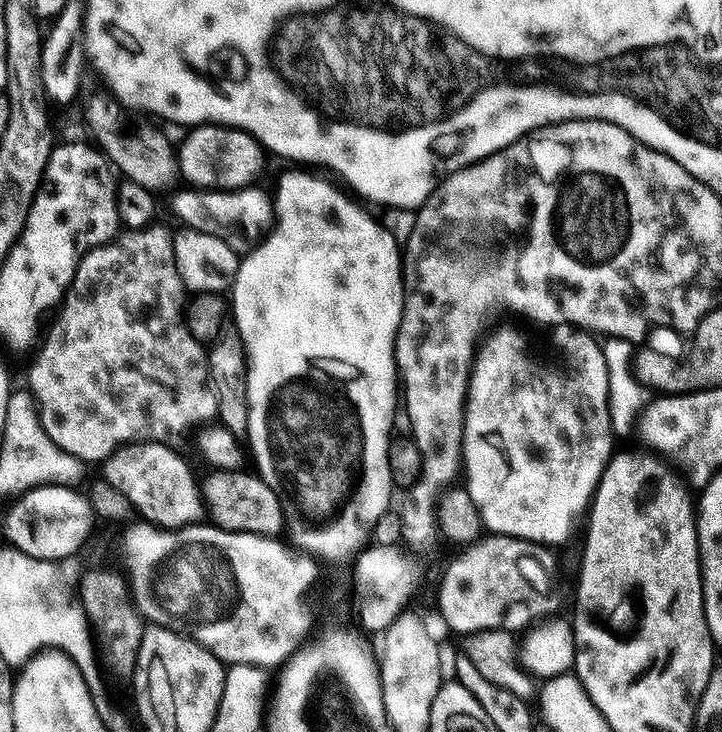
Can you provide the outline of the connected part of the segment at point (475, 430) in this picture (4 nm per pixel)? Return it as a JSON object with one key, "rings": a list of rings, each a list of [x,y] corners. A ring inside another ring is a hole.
{"rings":[[[557,324],[551,332],[552,344],[560,351],[568,372],[555,372],[544,364],[536,364],[535,358],[528,353],[527,338],[512,328],[504,328],[501,332],[494,333],[488,341],[485,339],[477,347],[476,359],[472,362],[472,372],[468,376],[468,398],[464,401],[464,454],[462,457],[462,472],[465,477],[468,475],[466,487],[480,515],[481,525],[489,533],[498,536],[516,536],[519,540],[530,540],[534,544],[545,546],[560,544],[571,534],[576,515],[580,511],[580,515],[585,511],[586,505],[596,491],[596,485],[600,483],[604,467],[614,455],[614,447],[612,448],[614,433],[612,419],[608,413],[608,371],[603,347],[598,343],[595,335],[570,324]]]}

